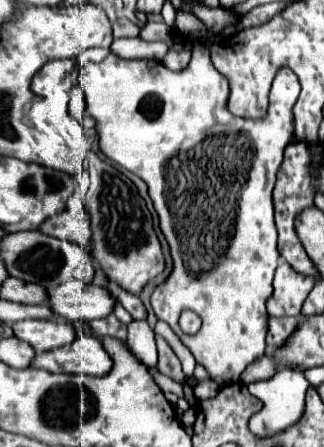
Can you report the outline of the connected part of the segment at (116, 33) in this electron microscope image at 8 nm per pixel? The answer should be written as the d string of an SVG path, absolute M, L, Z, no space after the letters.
M117 18L113 22L113 38L123 38L123 36L133 38L133 36L139 36L139 30L141 30L139 24L135 24L127 18Z

